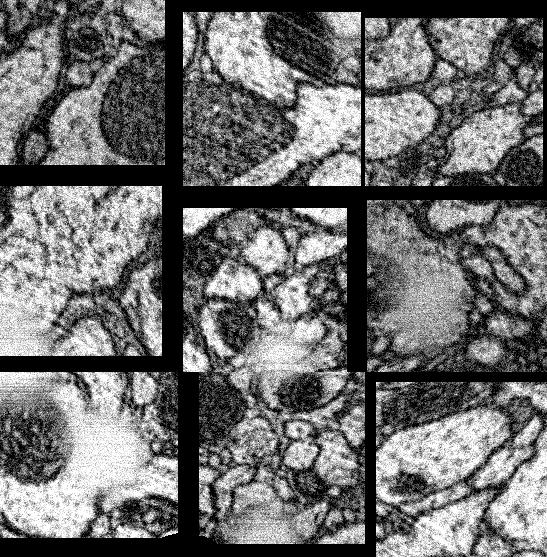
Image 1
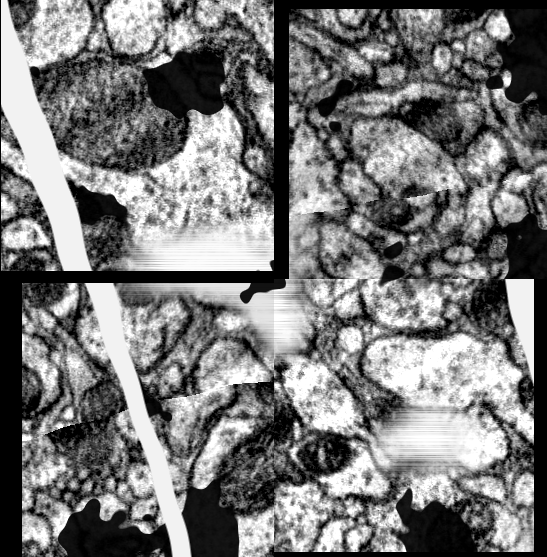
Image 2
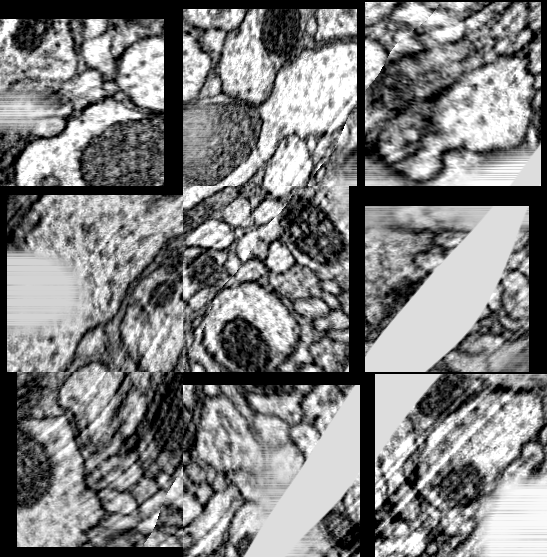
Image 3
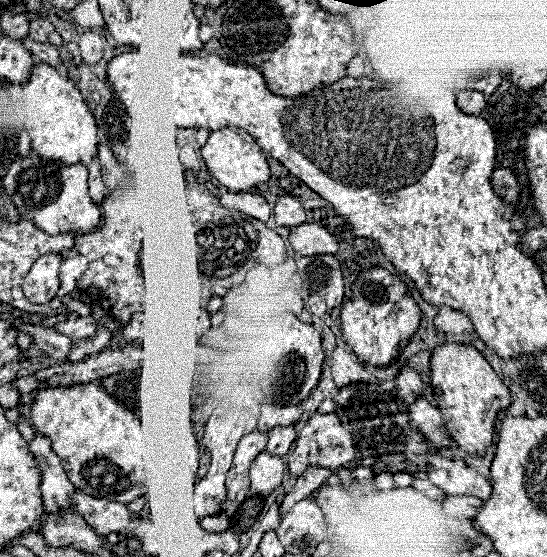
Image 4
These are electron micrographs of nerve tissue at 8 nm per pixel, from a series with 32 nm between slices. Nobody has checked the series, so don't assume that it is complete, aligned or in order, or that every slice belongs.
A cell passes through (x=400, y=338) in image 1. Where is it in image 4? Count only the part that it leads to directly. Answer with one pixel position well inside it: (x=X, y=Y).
(x=139, y=328)

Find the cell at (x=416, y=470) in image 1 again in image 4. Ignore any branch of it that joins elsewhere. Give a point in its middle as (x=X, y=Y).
(x=96, y=438)

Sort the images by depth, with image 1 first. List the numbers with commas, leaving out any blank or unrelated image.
1, 2, 3, 4

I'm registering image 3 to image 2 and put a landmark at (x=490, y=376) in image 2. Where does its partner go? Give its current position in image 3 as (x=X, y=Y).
(x=284, y=107)

